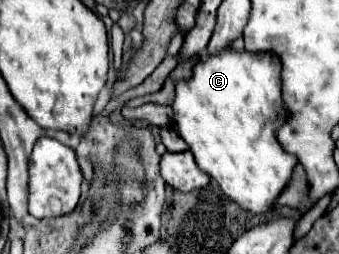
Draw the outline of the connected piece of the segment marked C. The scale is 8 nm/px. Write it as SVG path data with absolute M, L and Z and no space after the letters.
M224 51L224 53L220 53L220 55L204 57L204 59L200 59L200 61L194 65L194 75L192 75L192 79L188 79L188 81L178 81L178 83L176 83L176 97L174 97L174 103L172 103L174 121L176 121L176 131L178 131L180 137L188 143L190 151L194 153L194 159L196 159L198 167L200 167L204 173L208 173L214 181L218 181L218 185L220 185L220 189L224 191L226 197L230 197L240 209L250 211L250 213L254 213L254 215L266 215L266 213L274 207L276 195L280 195L280 191L288 185L288 179L292 177L292 171L294 171L294 167L296 167L296 163L298 163L298 159L296 159L294 155L286 153L286 151L280 147L278 139L276 139L276 131L278 131L278 129L288 121L288 117L290 117L290 113L288 113L288 109L284 107L284 101L282 101L280 69L282 69L282 65L280 65L280 57L278 57L276 53L248 53L248 51L236 53L236 51Z

